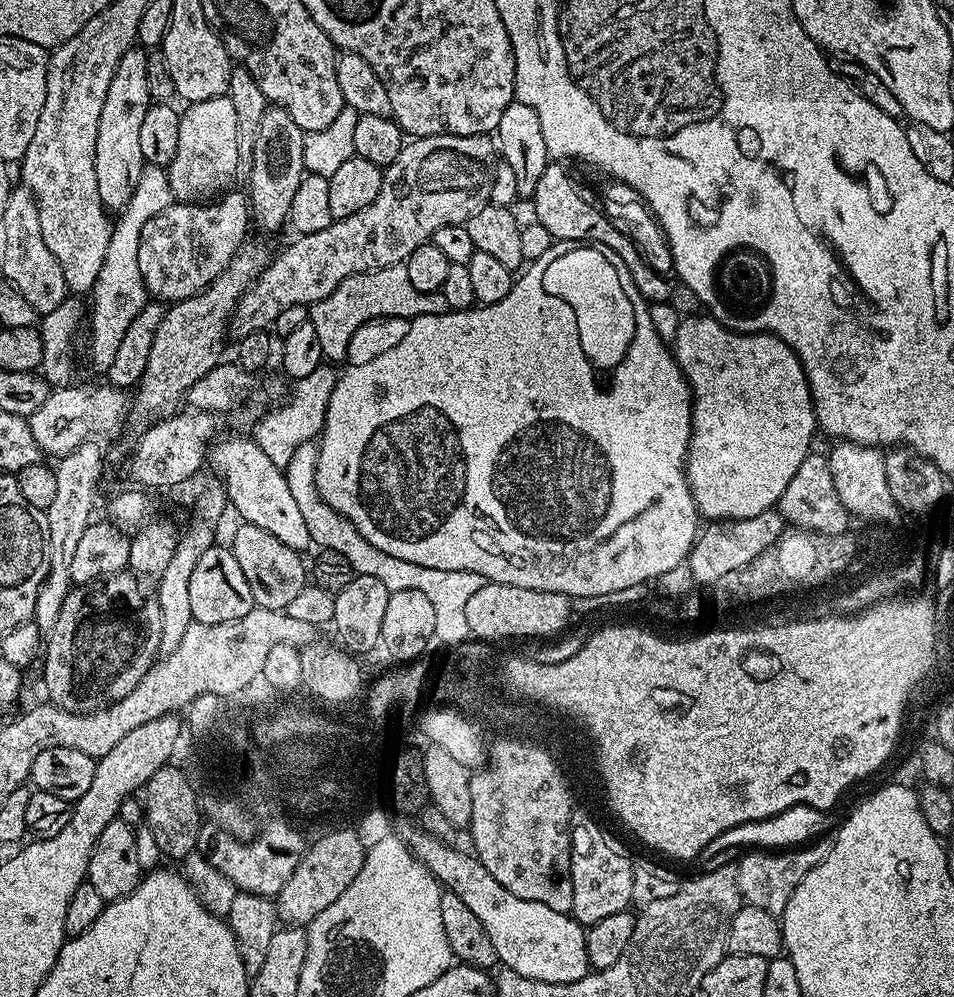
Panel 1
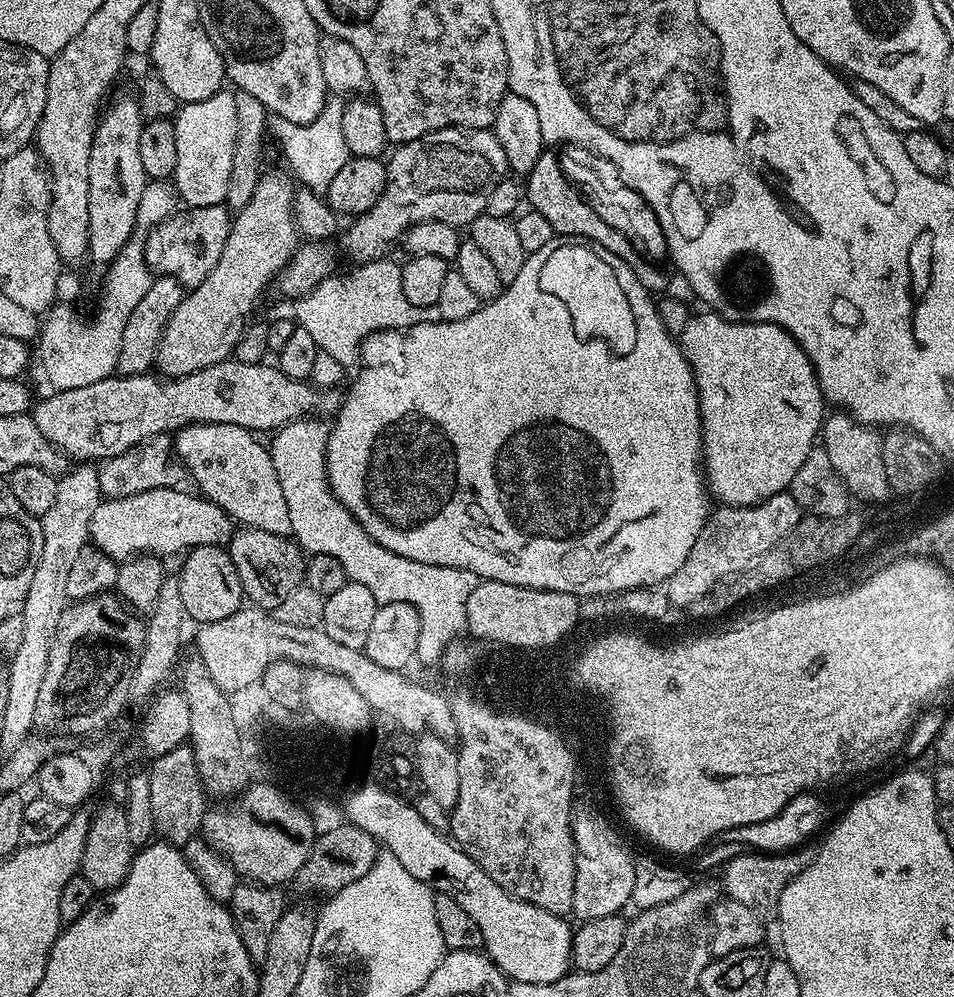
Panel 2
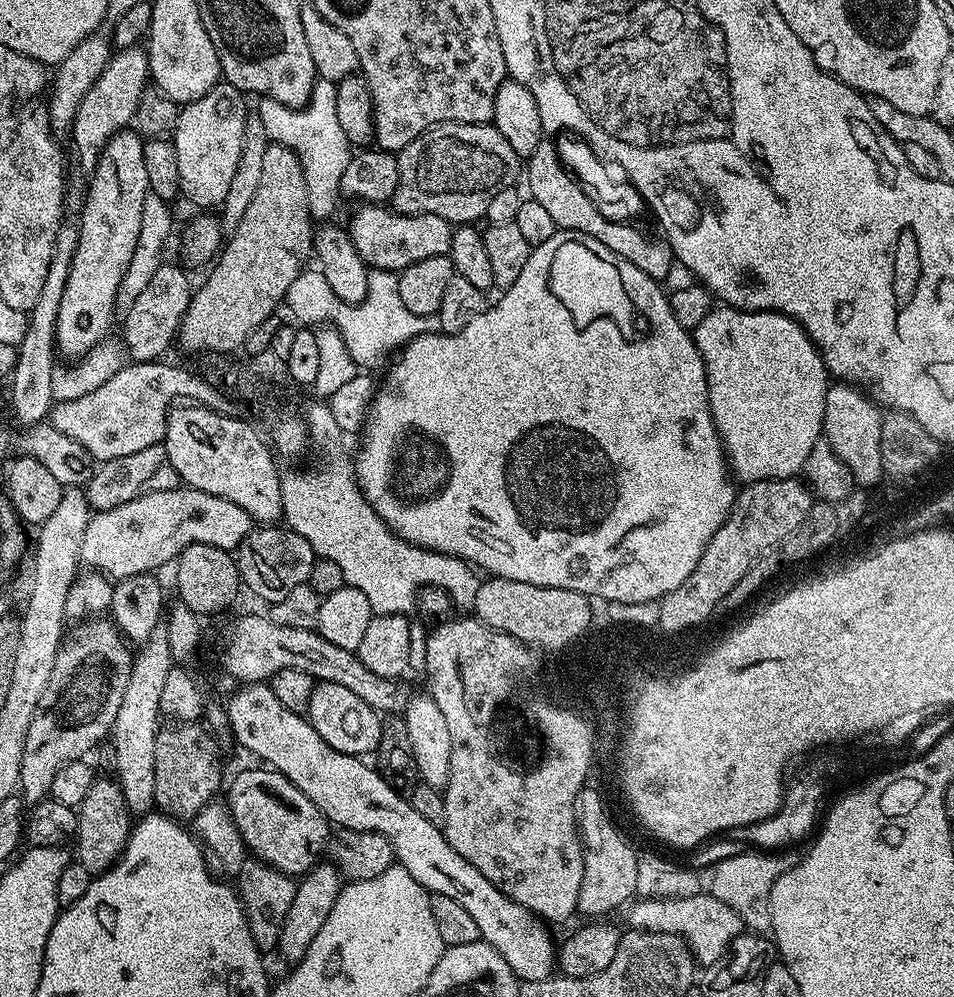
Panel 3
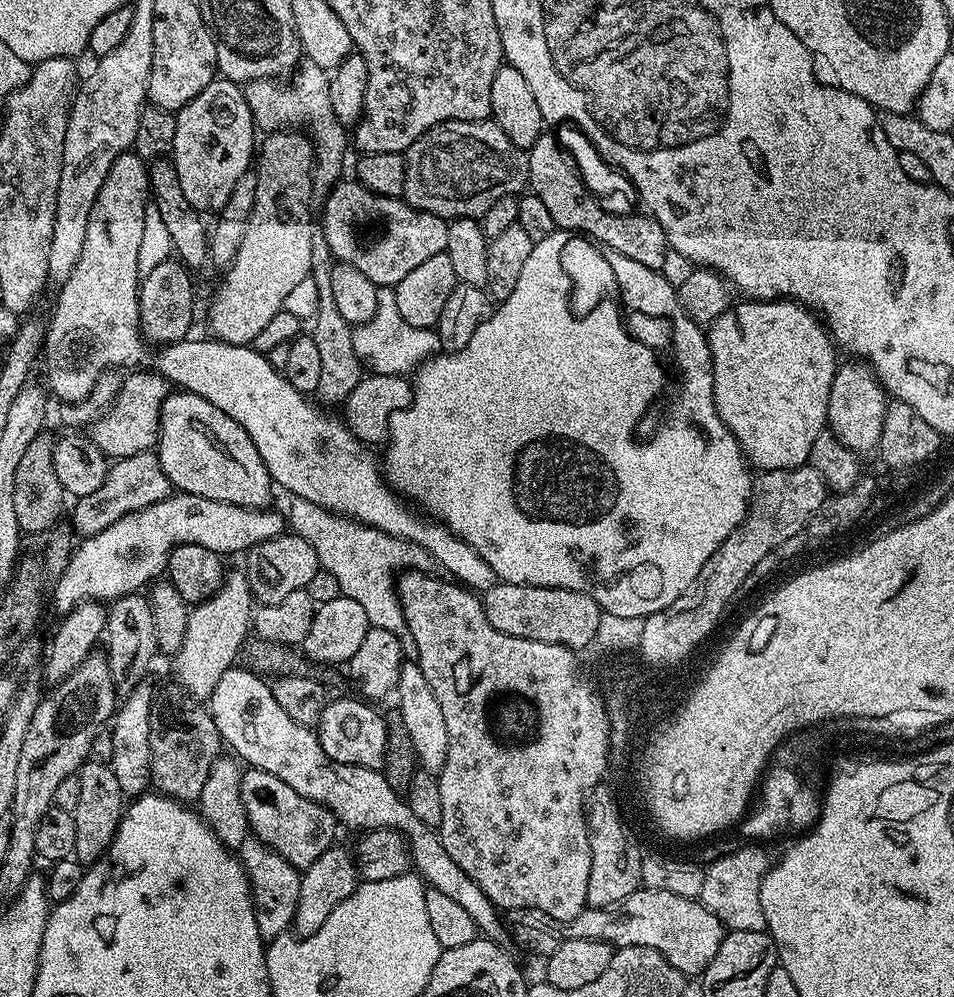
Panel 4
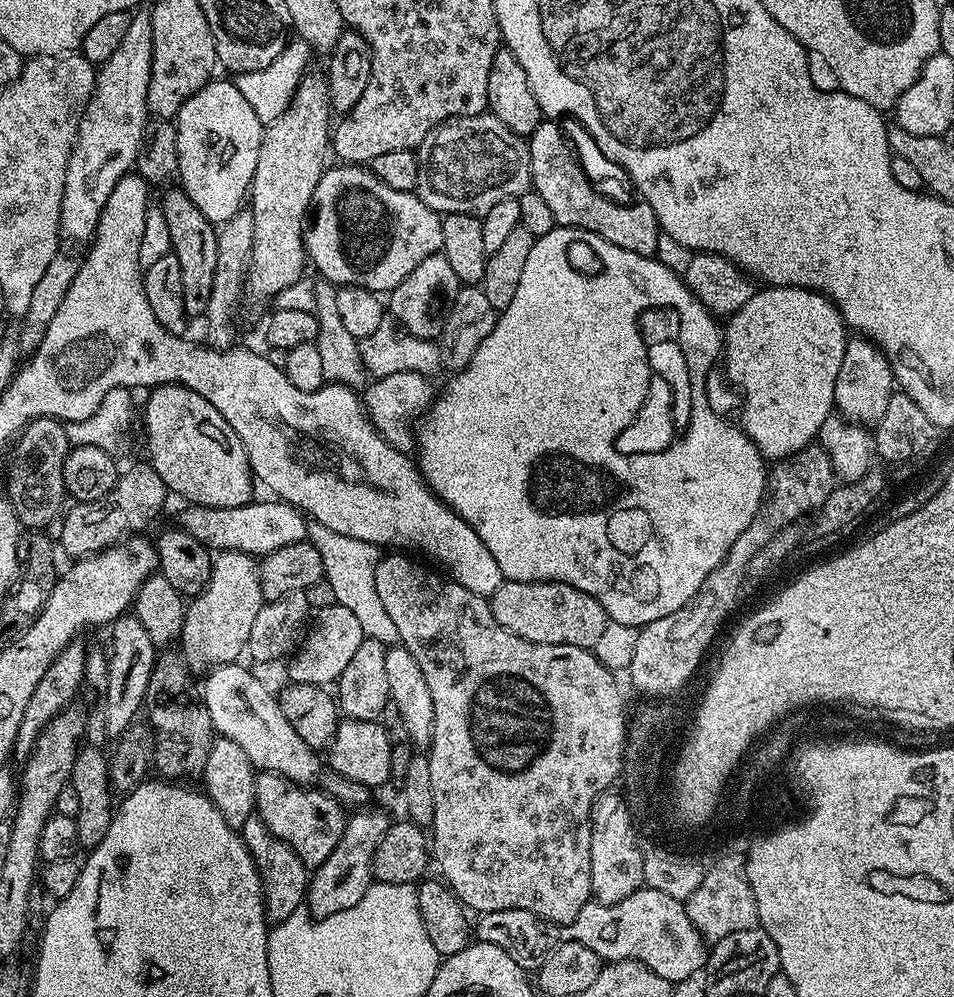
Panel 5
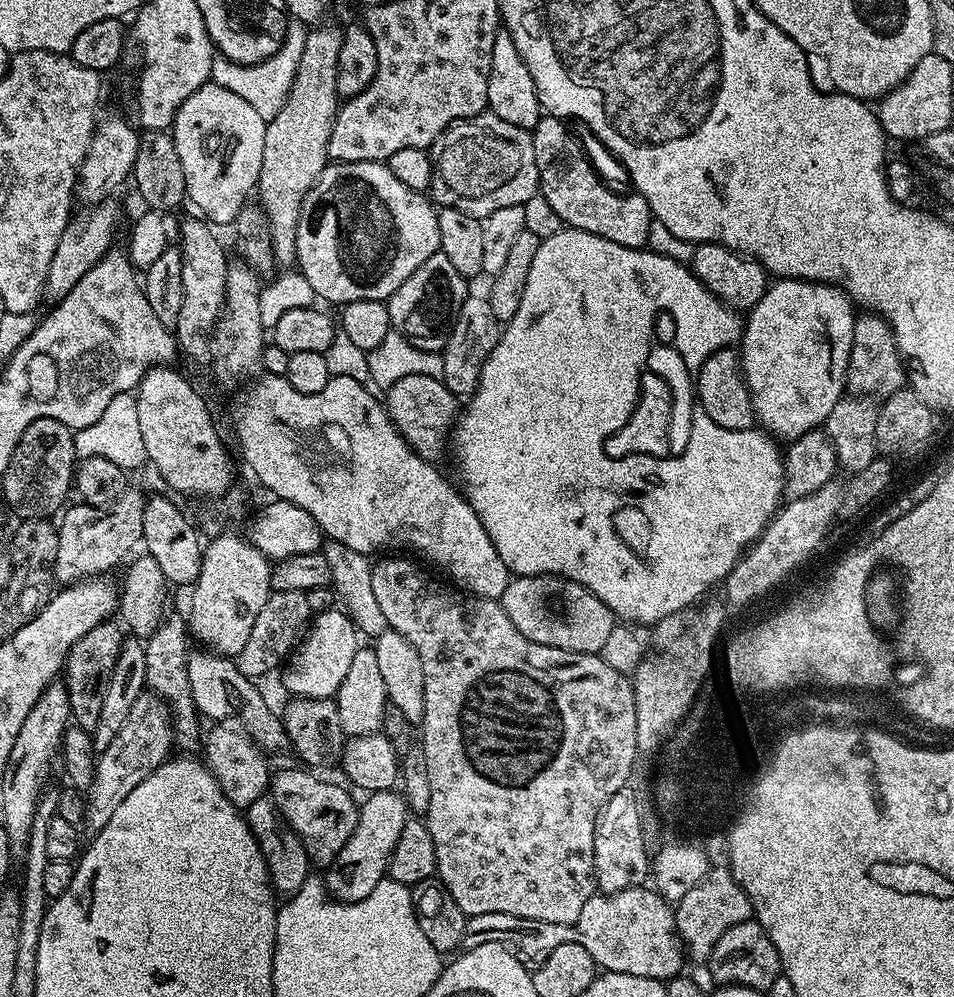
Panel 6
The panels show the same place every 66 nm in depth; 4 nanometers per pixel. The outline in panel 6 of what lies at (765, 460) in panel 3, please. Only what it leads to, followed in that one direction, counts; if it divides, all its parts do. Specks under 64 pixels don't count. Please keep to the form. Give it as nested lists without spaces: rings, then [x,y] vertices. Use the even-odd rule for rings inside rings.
[[[783,278],[769,283],[766,294],[762,294],[760,301],[747,313],[744,335],[738,341],[743,378],[752,396],[755,419],[763,431],[777,441],[791,442],[823,425],[830,410],[838,406],[846,392],[856,317],[852,299],[837,285]]]

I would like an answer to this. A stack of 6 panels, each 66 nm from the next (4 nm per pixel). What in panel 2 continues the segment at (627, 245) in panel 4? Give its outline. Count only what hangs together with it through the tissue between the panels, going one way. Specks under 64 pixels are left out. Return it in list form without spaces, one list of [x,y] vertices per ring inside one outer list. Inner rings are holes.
[[[545,150],[538,162],[534,162],[534,170],[526,173],[526,204],[529,209],[542,214],[542,217],[550,222],[556,236],[577,236],[590,242],[598,242],[598,246],[606,246],[610,254],[622,258],[622,262],[626,262],[626,266],[634,270],[638,282],[642,282],[645,290],[653,294],[667,293],[669,273],[663,272],[659,263],[646,259],[638,250],[634,250],[632,243],[622,234],[618,234],[614,226],[609,226],[607,222],[602,222],[602,218],[598,218],[596,211],[580,195],[580,189],[566,174],[562,174],[555,151]]]

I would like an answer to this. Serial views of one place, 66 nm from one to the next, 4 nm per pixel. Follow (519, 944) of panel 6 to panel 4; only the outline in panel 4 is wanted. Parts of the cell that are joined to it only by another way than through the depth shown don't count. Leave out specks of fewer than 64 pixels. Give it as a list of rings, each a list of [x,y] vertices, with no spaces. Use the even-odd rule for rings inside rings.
[[[641,888],[630,898],[626,898],[621,904],[615,904],[613,908],[589,908],[582,910],[578,918],[574,918],[566,925],[566,932],[563,927],[558,926],[557,920],[550,918],[550,914],[545,914],[543,910],[533,908],[513,908],[507,913],[506,928],[512,936],[528,952],[537,952],[540,958],[547,957],[549,951],[560,945],[561,940],[573,940],[574,938],[590,938],[591,940],[607,940],[609,944],[616,948],[626,946],[646,946],[650,950],[658,950],[679,972],[683,972],[685,977],[696,978],[708,969],[714,954],[718,954],[718,946],[722,946],[726,929],[723,924],[706,906],[699,900],[690,898],[678,898],[678,894],[669,894],[666,890],[654,890],[653,888]]]

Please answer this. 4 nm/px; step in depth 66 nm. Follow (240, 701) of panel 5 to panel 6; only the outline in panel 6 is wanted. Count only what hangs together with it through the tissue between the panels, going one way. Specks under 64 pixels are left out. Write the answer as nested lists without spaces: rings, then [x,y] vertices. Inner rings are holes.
[[[208,650],[189,651],[188,666],[190,689],[193,691],[193,702],[201,717],[209,716],[212,722],[228,722],[232,716],[232,696],[236,699],[236,712],[240,715],[239,723],[265,753],[273,754],[280,747],[285,747],[284,721],[268,709],[264,696],[236,669],[237,661],[227,656],[213,654]],[[233,688],[233,692],[232,692]],[[244,723],[244,724],[243,724]]]

